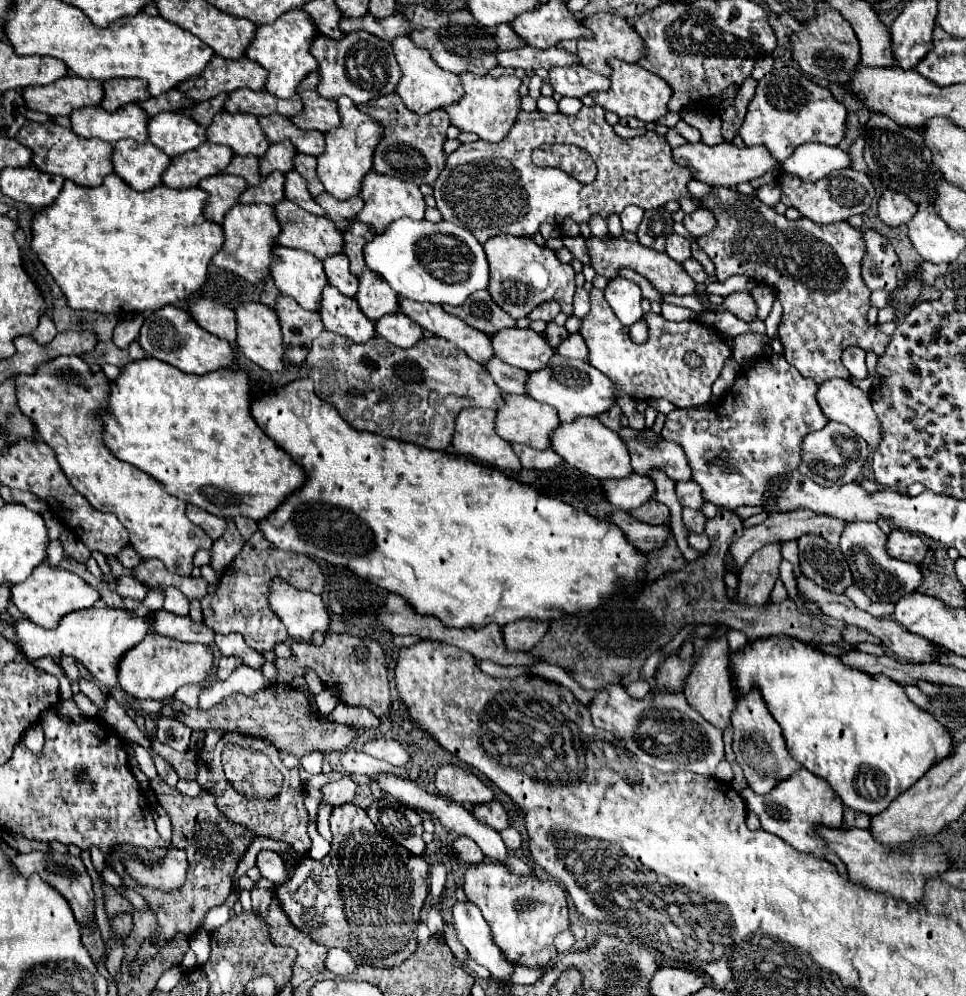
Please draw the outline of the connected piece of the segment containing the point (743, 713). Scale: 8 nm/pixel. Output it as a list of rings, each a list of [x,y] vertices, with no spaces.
[[[751,688],[743,696],[739,696],[737,706],[735,706],[733,714],[731,714],[731,724],[735,728],[733,752],[737,756],[739,766],[743,768],[743,774],[747,778],[749,788],[753,788],[757,794],[767,794],[781,780],[789,778],[795,770],[801,768],[789,756],[787,746],[785,746],[785,738],[783,738],[783,732],[781,732],[781,726],[777,724],[777,720],[767,710],[767,704],[765,704],[759,688]]]

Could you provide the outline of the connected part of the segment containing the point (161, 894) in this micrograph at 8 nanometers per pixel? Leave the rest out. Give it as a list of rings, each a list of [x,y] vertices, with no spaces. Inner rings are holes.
[[[159,776],[151,780],[151,788],[155,790],[159,804],[165,808],[165,812],[167,812],[167,816],[171,820],[171,826],[173,826],[173,840],[171,840],[171,844],[177,846],[177,848],[181,848],[187,854],[189,872],[187,872],[185,884],[179,890],[171,890],[171,892],[153,890],[153,888],[149,890],[147,886],[140,885],[130,877],[126,872],[123,861],[128,854],[132,854],[135,859],[144,862],[148,866],[153,866],[165,858],[167,849],[165,847],[159,847],[146,850],[145,848],[123,844],[114,852],[114,861],[112,862],[114,870],[128,888],[135,890],[149,902],[151,910],[157,916],[159,928],[161,928],[156,935],[156,944],[152,944],[150,940],[146,940],[141,945],[136,959],[130,966],[132,976],[137,976],[143,964],[153,958],[160,943],[171,941],[171,938],[177,932],[183,932],[185,936],[193,934],[197,928],[201,928],[201,922],[203,922],[207,910],[213,908],[213,906],[221,906],[225,902],[225,898],[231,892],[231,876],[233,876],[233,872],[237,868],[237,862],[241,860],[241,856],[245,854],[247,846],[253,840],[253,834],[249,834],[247,828],[243,828],[243,826],[231,822],[229,818],[225,818],[225,814],[217,808],[217,804],[211,804],[213,800],[205,800],[205,798],[213,798],[213,796],[207,796],[207,794],[203,794],[203,806],[207,806],[205,802],[209,802],[209,806],[215,806],[215,812],[205,812],[205,814],[199,816],[199,818],[203,818],[203,824],[197,824],[197,832],[201,832],[201,834],[195,836],[195,828],[193,828],[195,814],[193,812],[203,812],[201,810],[203,806],[199,802],[195,802],[195,798],[187,798],[187,796],[179,794],[177,788],[169,788]],[[207,814],[209,814],[209,818],[207,818]]]

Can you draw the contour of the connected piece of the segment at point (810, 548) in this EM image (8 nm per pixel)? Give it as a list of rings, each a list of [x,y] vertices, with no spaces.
[[[805,534],[799,538],[799,558],[801,574],[815,584],[827,588],[829,592],[843,594],[851,584],[851,570],[839,550],[839,546],[829,544],[825,538],[815,534]]]

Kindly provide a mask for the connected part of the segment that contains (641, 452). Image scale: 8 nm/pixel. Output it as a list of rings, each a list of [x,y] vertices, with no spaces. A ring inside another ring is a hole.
[[[629,440],[627,448],[631,454],[631,466],[637,474],[647,474],[651,468],[659,468],[675,482],[691,478],[689,462],[679,444],[661,440],[653,446],[643,440]]]

